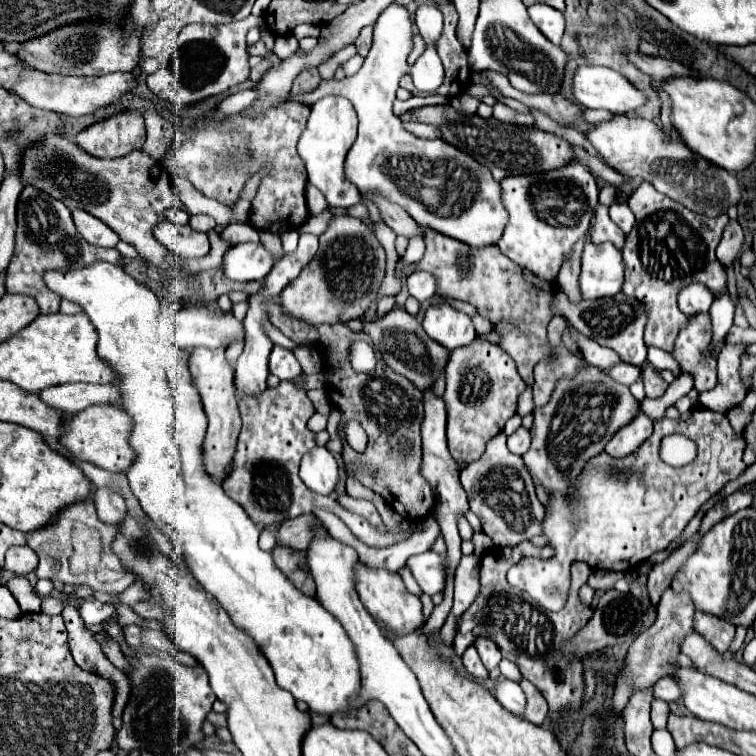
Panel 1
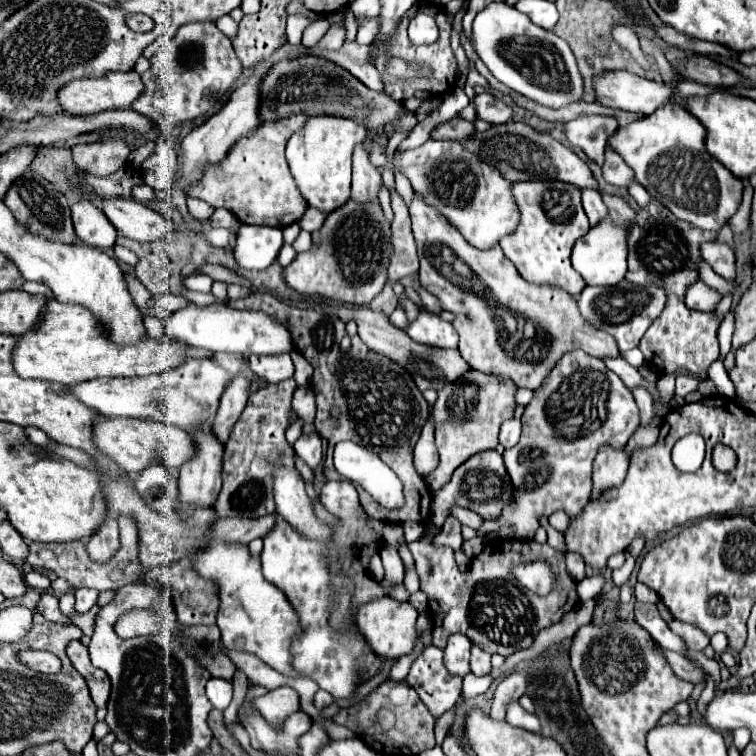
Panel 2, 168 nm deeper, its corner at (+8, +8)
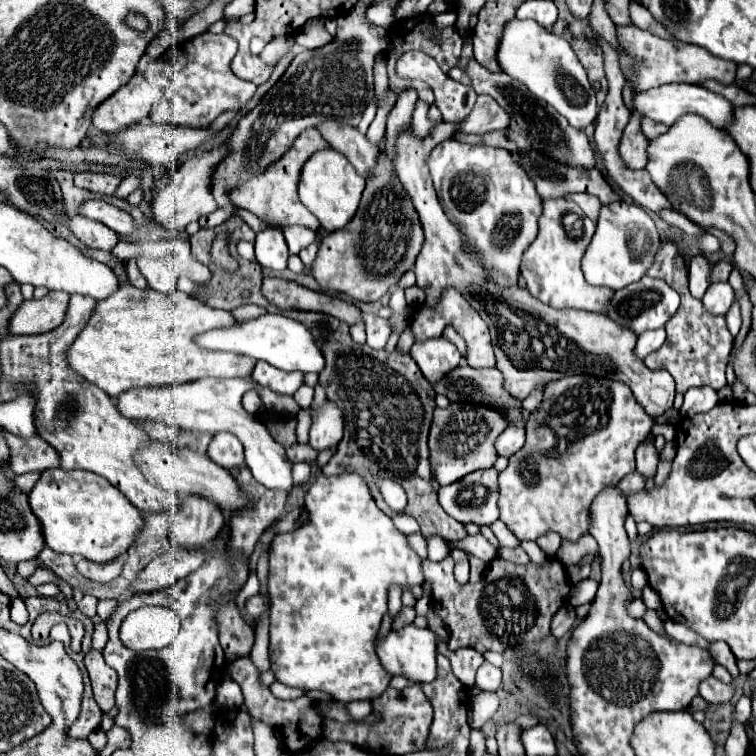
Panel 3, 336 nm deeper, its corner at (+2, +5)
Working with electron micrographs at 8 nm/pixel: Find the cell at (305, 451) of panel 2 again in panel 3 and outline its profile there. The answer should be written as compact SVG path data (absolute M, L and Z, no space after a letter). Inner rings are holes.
M326 402L320 410L312 410L312 428L308 444L316 452L322 452L326 446L338 444L338 440L342 438L342 430L344 430L342 412L334 404Z

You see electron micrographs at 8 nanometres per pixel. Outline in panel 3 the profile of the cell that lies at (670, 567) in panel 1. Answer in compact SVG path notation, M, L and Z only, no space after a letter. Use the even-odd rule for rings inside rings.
M646 586L646 588L642 590L642 602L646 604L646 608L652 608L652 610L656 610L656 608L662 606L660 596L658 596L650 586Z

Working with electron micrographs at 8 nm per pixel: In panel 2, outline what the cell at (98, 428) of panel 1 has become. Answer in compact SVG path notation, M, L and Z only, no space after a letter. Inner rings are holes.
M100 415L100 421L94 425L94 445L132 475L138 475L142 469L158 461L168 469L180 469L180 465L192 457L192 441L188 441L186 431L156 421L150 423L148 419Z

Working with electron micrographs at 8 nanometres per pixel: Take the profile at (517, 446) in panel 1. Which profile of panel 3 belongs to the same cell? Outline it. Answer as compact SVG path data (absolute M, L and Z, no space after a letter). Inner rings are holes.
M508 426L496 440L496 450L500 456L510 458L514 452L518 452L526 442L524 426Z

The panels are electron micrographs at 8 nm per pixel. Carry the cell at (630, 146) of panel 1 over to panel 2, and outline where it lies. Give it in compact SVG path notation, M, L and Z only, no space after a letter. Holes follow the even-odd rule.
M668 103L648 117L620 127L608 139L608 145L624 157L636 173L636 181L656 201L698 229L720 231L742 203L742 181L704 149L704 125L700 125L700 121L696 121L682 105Z

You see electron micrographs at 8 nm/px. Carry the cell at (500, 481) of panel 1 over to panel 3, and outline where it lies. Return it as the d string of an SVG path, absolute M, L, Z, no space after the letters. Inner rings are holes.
M478 470L462 480L456 480L454 484L442 486L438 490L438 500L446 514L458 522L488 526L498 520L498 470Z

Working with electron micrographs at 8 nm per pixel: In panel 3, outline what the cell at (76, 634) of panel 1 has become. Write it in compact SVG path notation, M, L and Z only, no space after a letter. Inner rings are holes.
M90 650L88 654L84 654L84 666L92 682L94 700L104 712L108 712L114 706L114 692L116 692L118 676L114 674L110 666L106 666L100 650Z

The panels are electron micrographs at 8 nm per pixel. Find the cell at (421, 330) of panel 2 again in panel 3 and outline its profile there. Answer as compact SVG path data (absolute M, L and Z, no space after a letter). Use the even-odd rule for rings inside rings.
M444 336L416 342L410 350L410 356L416 360L418 368L422 370L428 382L440 380L442 374L454 370L462 362L458 348Z

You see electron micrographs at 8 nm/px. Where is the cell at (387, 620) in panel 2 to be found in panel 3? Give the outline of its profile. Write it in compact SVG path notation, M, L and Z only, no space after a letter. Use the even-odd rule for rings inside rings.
M406 624L402 630L390 630L376 640L376 654L382 666L392 674L404 674L414 682L430 682L436 676L436 634L432 630Z

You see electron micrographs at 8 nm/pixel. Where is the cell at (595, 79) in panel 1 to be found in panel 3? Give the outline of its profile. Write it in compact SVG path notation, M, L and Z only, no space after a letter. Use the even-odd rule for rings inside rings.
M664 84L658 88L650 88L646 92L634 92L632 94L632 110L640 112L642 116L652 118L654 122L662 122L666 126L674 124L674 120L682 114L698 114L698 116L704 116L710 124L724 128L726 124L730 124L734 106L724 96L708 92L706 88L696 86L696 84Z

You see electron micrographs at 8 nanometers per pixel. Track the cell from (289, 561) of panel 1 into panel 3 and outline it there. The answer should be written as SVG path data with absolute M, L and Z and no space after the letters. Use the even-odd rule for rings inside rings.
M342 474L342 476L320 476L305 495L305 506L309 512L308 522L292 532L286 534L276 534L272 540L272 548L270 548L270 566L268 566L268 594L272 598L272 612L270 612L270 670L274 672L276 680L286 684L286 686L294 686L294 688L302 688L302 690L322 690L326 694L330 694L334 700L338 702L354 702L354 700L374 700L376 696L380 696L392 676L384 670L380 660L374 652L374 636L380 630L380 622L382 616L388 610L388 586L390 584L400 584L402 592L410 592L406 590L406 584L422 584L422 570L420 570L420 558L416 556L416 552L412 552L406 544L406 536L394 526L394 522L376 506L374 498L370 496L370 490L366 486L366 482L358 476L358 474Z

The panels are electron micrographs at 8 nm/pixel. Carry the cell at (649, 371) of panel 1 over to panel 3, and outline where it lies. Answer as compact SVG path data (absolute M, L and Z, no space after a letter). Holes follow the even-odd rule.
M646 438L646 440L642 440L642 444L636 450L636 468L646 478L650 478L656 474L656 466L658 466L658 450L656 450L654 442L650 438Z

